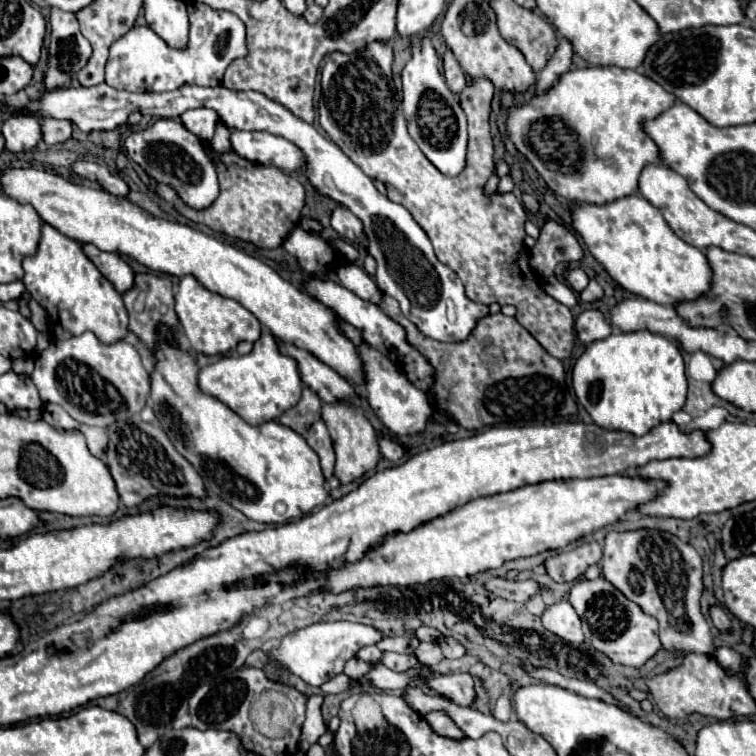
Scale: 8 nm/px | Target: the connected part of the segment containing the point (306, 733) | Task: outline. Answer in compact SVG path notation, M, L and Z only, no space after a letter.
M311 695L307 701L307 719L301 735L301 751L307 751L327 731L321 717L321 703L323 703L323 695Z

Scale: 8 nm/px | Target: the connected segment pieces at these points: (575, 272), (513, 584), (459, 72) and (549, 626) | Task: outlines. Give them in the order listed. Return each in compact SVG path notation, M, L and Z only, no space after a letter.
M571 269L571 271L567 271L567 281L571 283L571 287L577 293L581 293L587 287L587 283L589 283L589 279L587 279L587 275L585 275L583 269Z
M493 577L493 579L485 581L483 587L489 593L497 595L497 597L517 601L517 603L525 603L531 595L539 593L537 583L531 581L531 579L527 579L527 581L509 581L509 579L503 579L503 577Z
M449 49L443 55L443 75L445 75L445 81L453 93L461 93L465 89L465 85L467 85L465 73Z
M559 601L555 605L549 605L545 609L545 613L541 615L541 623L547 631L559 635L561 639L565 639L569 643L581 643L583 641L581 619L569 601Z

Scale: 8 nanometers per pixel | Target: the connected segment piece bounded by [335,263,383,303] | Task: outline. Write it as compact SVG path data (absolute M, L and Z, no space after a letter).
M355 263L351 265L341 265L335 271L337 279L341 281L343 287L347 287L349 291L353 291L355 295L359 295L363 301L371 301L371 303L379 303L383 299L383 291L373 283L373 279Z

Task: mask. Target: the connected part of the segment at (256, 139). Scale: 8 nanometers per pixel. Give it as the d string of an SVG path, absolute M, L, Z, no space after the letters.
M231 131L231 143L233 151L241 155L247 161L261 163L261 165L273 165L281 171L301 171L305 165L303 151L279 137L271 135L267 131Z

